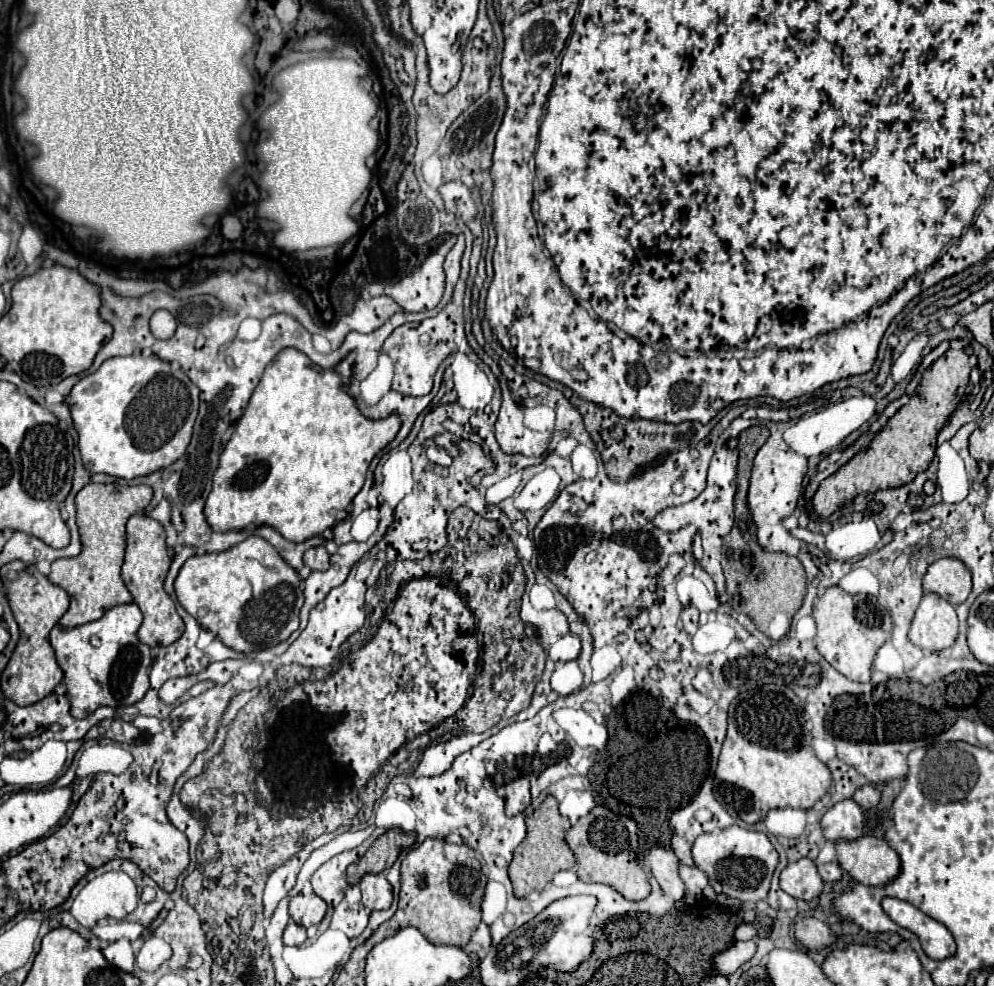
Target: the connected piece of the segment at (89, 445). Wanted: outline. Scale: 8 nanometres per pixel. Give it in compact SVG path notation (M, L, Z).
M129 355L103 361L95 373L79 379L73 385L65 403L69 405L69 413L79 435L77 447L81 451L83 467L89 473L107 473L117 479L133 479L165 469L183 457L191 441L193 423L199 409L199 389L181 369L171 367L167 361L157 357Z

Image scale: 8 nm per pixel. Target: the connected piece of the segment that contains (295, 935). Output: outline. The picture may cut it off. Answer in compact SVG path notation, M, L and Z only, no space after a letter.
M291 921L283 933L283 941L285 945L301 945L305 943L307 939L307 933L305 933L305 927L303 925L297 925L295 921Z

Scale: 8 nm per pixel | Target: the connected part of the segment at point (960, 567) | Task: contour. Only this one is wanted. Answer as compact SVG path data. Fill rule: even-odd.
M939 559L929 565L923 577L923 591L937 593L951 605L959 605L971 593L971 573L959 559Z

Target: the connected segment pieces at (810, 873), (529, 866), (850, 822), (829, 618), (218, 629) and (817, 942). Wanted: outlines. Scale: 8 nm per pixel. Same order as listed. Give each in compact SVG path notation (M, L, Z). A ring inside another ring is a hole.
M807 857L789 863L781 873L781 889L795 899L817 899L823 891L823 879L817 873L817 865Z
M549 795L525 821L527 821L527 837L513 851L513 861L509 865L509 877L511 877L517 897L527 897L531 891L545 889L557 871L571 869L577 863L573 851L565 843L565 833L569 831L571 823L569 823L569 819L559 815L555 797Z
M845 799L823 815L821 829L831 843L855 841L863 835L863 811L853 799Z
M831 587L817 599L813 607L813 617L817 623L817 651L825 657L825 661L851 681L869 683L873 657L877 649L887 641L891 631L887 611L877 601L877 597L849 595L839 587Z
M247 537L229 551L189 557L175 579L175 595L181 607L189 615L193 615L203 629L215 633L215 637L219 637L229 649L249 655L251 651L271 649L287 641L291 633L299 629L299 611L303 607L303 583L305 581L299 579L297 571L283 563L281 555L263 537ZM201 609L205 609L205 617L199 619Z
M805 917L805 919L797 921L795 939L807 949L829 947L835 941L829 927L823 921L819 921L817 917Z

